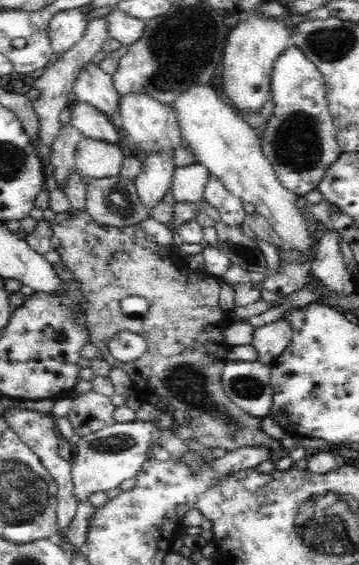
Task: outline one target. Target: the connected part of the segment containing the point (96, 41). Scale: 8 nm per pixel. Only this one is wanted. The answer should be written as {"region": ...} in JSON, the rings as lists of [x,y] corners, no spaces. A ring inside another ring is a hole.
{"region":[[[105,17],[90,18],[83,38],[74,44],[67,52],[64,52],[58,60],[54,60],[51,64],[45,67],[39,76],[31,81],[32,88],[40,90],[40,96],[34,100],[33,106],[35,112],[39,115],[39,137],[35,142],[35,150],[38,158],[42,162],[42,172],[44,174],[44,184],[49,192],[49,209],[56,214],[68,212],[72,209],[69,198],[63,189],[59,189],[57,180],[55,179],[55,170],[51,163],[52,145],[55,138],[59,135],[62,127],[59,121],[59,114],[69,108],[67,94],[72,91],[77,76],[81,69],[87,64],[97,52],[102,50],[102,44],[109,38],[109,29],[107,29],[107,19]]]}

